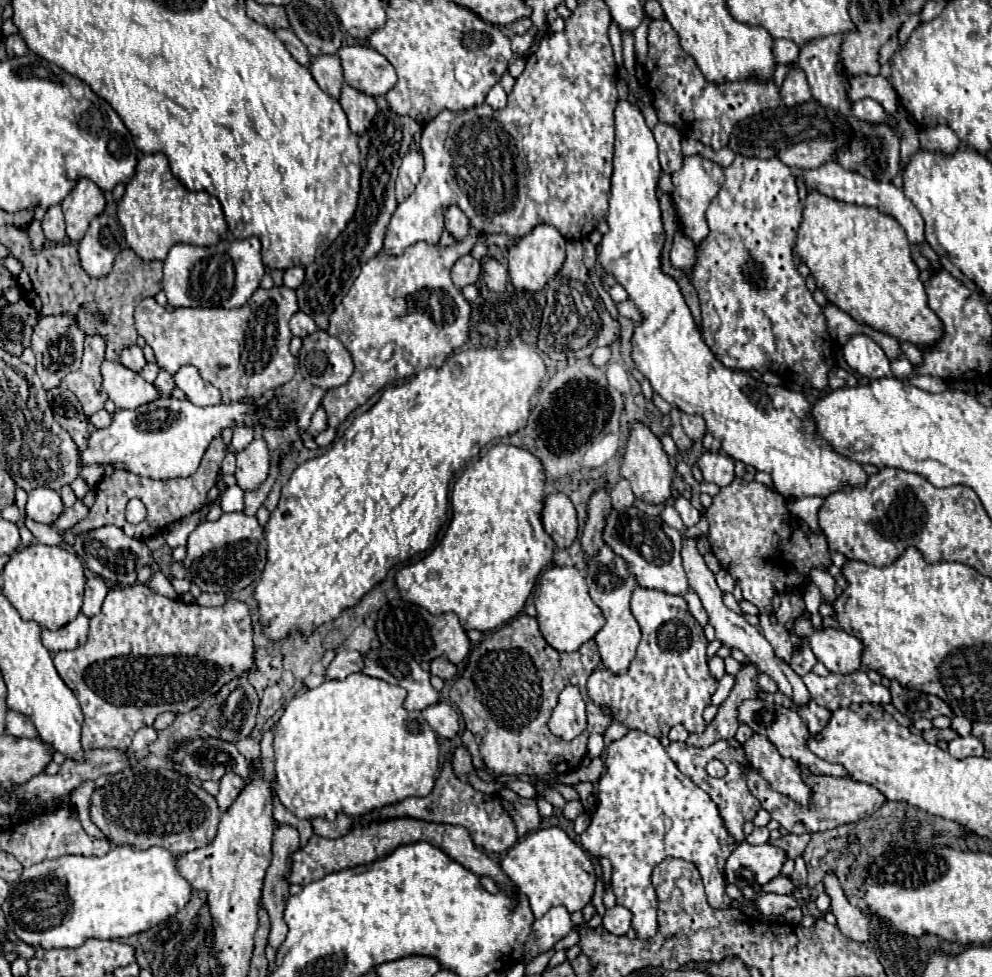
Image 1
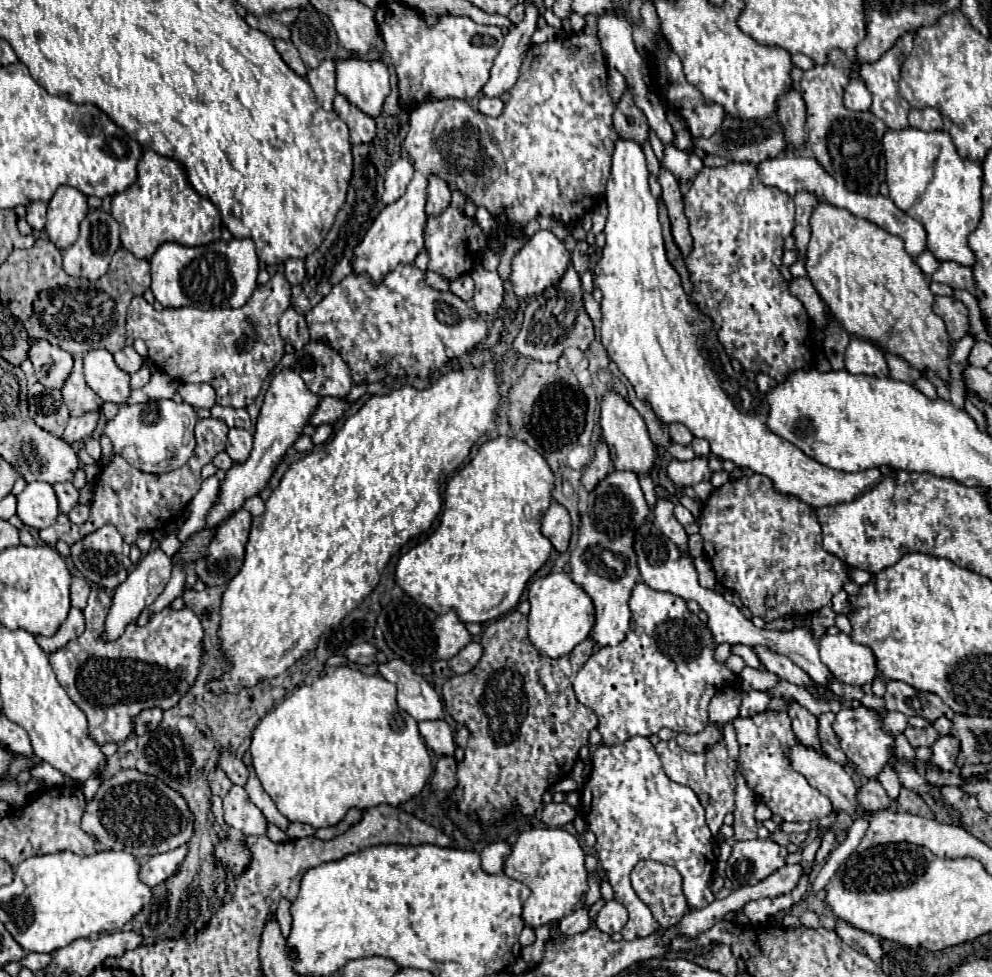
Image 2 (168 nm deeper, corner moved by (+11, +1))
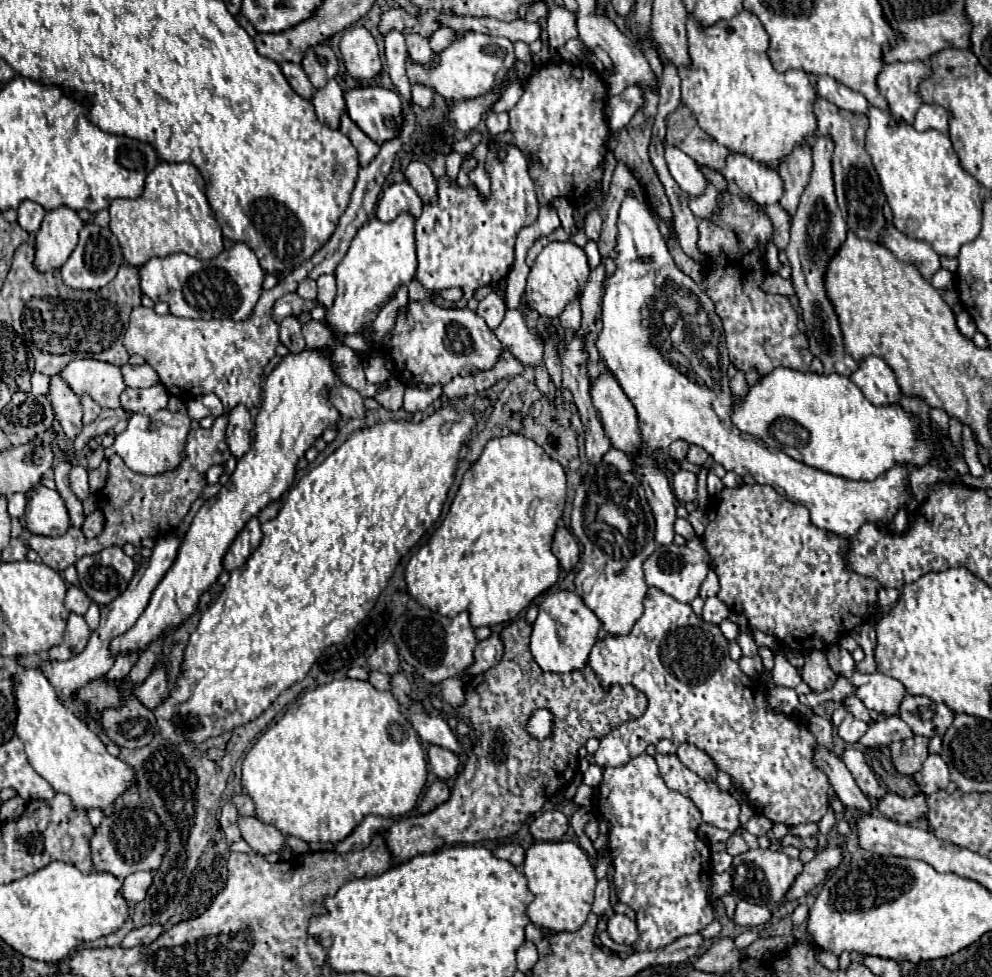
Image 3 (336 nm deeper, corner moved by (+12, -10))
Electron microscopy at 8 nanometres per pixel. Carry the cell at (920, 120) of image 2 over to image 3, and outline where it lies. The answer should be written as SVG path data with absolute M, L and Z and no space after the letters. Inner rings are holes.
M922 105L916 113L914 127L918 131L936 129L940 133L948 133L948 115L950 115L950 111L940 105Z

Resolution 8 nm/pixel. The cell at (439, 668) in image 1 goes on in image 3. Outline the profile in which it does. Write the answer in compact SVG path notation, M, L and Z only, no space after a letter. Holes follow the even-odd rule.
M492 633L488 639L480 641L474 651L474 665L468 667L470 675L480 675L490 667L496 667L504 655L504 645L500 633Z

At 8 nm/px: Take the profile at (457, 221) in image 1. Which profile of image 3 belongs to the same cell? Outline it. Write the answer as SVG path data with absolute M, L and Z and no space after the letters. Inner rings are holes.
M410 161L404 175L406 175L406 181L416 189L416 193L420 195L424 203L436 201L436 179L432 171L426 167L426 163Z

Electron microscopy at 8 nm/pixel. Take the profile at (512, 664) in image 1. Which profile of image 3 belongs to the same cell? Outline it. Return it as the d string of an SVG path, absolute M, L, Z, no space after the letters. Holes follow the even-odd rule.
M524 617L506 625L502 629L506 647L502 661L466 683L466 703L454 711L472 723L476 745L444 805L426 815L400 819L384 833L394 865L410 861L420 853L432 853L444 843L478 843L516 833L550 797L572 783L578 771L578 749L590 737L600 739L620 723L644 713L648 701L642 691L632 685L604 689L590 665L568 675L544 673L530 653L530 633L532 625ZM540 705L554 713L556 729L548 741L536 741L524 729L528 713Z

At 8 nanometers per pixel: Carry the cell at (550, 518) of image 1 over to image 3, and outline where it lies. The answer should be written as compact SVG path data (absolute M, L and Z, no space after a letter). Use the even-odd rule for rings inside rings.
M566 527L556 529L554 541L552 541L552 553L556 555L562 569L566 569L566 571L572 571L578 565L580 545L578 545L576 537Z

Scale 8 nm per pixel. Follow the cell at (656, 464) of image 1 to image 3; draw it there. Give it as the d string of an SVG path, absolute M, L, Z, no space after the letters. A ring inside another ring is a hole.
M610 371L600 373L590 383L590 395L612 447L624 451L626 455L632 453L632 449L640 449L636 409L628 401L616 377Z

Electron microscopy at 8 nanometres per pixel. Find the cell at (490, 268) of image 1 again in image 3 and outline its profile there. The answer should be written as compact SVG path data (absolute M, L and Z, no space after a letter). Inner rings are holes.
M490 293L488 297L484 297L478 305L478 311L476 311L480 317L484 317L484 321L488 323L490 329L496 329L502 319L504 319L504 313L506 313L506 305L504 301L496 295L496 293Z

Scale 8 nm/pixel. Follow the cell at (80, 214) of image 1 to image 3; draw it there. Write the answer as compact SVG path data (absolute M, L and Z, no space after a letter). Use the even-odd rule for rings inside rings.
M60 207L56 211L48 211L40 231L36 233L36 255L34 267L40 273L48 273L64 265L68 253L76 247L78 233L84 227L78 213Z

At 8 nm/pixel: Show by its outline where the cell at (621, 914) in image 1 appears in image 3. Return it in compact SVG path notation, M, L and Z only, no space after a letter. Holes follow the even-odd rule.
M614 913L608 919L608 933L616 943L622 943L622 945L634 945L636 939L640 937L636 921L632 921L620 913Z

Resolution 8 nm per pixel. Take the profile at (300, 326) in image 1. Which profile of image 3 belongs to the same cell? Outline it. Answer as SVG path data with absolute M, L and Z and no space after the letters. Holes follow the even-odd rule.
M286 317L282 323L280 323L280 341L292 351L292 353L300 353L306 343L304 343L304 337L302 337L302 331L300 331L300 321L296 317Z

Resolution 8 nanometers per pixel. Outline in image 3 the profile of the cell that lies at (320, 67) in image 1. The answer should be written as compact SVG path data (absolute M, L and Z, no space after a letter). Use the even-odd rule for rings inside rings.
M334 79L328 81L324 89L316 89L312 105L316 107L316 115L324 125L328 125L330 129L340 127L340 117L346 111L346 101L342 87Z

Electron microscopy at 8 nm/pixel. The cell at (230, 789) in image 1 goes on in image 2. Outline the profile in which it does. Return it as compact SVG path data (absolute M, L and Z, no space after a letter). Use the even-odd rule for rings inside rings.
M233 784L227 796L223 796L223 816L227 826L241 830L245 836L265 834L267 820L261 814L261 810L249 800L243 786Z

